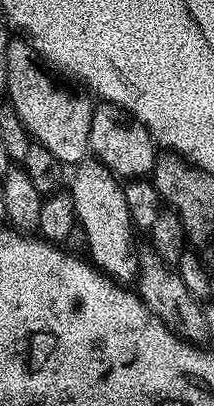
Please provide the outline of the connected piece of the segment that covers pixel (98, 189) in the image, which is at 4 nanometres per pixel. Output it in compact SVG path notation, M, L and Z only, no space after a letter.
M96 159L82 161L80 165L72 170L72 173L73 182L68 182L67 192L73 199L77 224L83 227L87 235L88 260L96 268L100 269L106 277L109 277L110 280L126 287L132 286L138 278L139 257L136 252L133 254L133 236L135 236L135 230L122 182L113 176L112 171L107 166L101 164Z

